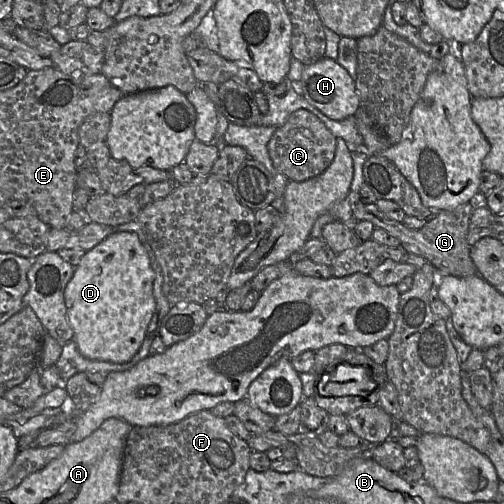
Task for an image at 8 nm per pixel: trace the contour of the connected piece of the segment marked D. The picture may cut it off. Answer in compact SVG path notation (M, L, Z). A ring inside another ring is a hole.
M134 232L113 233L93 249L86 251L64 290L67 320L74 332L73 341L84 357L91 360L126 363L138 353L155 313L153 281L154 271L149 256Z

